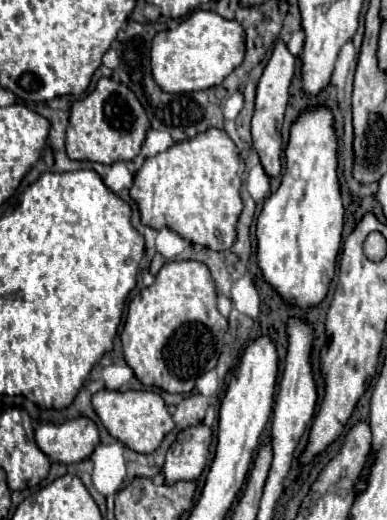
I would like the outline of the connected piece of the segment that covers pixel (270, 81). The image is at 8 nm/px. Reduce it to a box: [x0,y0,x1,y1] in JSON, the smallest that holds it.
[252,41,296,177]

